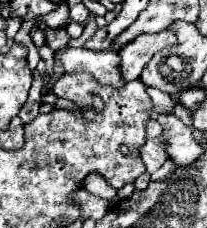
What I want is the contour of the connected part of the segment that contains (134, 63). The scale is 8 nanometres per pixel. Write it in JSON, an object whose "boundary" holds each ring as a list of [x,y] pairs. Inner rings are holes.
{"boundary":[[[166,28],[156,34],[140,34],[140,38],[134,38],[128,46],[124,46],[124,50],[118,52],[122,60],[120,68],[122,68],[124,80],[130,82],[130,80],[140,78],[144,64],[148,64],[156,52],[172,44],[176,44],[176,34],[172,28]]]}

